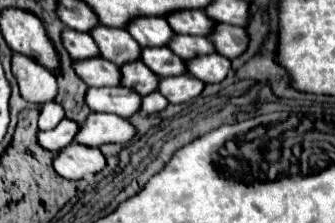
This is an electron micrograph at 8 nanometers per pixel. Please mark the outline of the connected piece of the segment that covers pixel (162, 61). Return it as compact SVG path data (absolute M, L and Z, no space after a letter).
M143 48L141 62L145 62L157 76L181 76L187 74L187 62L167 48Z

